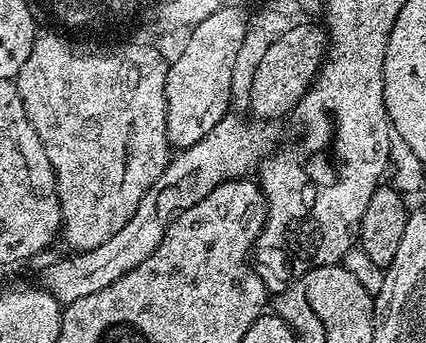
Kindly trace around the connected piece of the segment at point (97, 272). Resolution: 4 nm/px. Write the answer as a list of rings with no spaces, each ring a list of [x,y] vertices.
[[[230,113],[223,116],[219,125],[215,125],[215,129],[211,129],[203,141],[195,141],[195,145],[180,148],[170,158],[163,173],[159,173],[155,185],[143,193],[143,201],[139,201],[139,209],[131,213],[131,221],[127,221],[127,225],[123,225],[123,229],[119,229],[111,241],[95,249],[78,251],[69,257],[73,259],[57,259],[54,263],[47,264],[41,271],[40,286],[49,291],[51,297],[68,305],[79,301],[79,297],[91,297],[91,293],[99,293],[99,289],[113,285],[119,277],[138,267],[151,253],[155,253],[163,241],[165,230],[180,211],[186,211],[191,205],[203,201],[211,189],[227,179],[252,176],[269,158],[278,146],[277,131],[273,128],[276,126],[261,121],[252,122],[248,123],[236,113]]]

